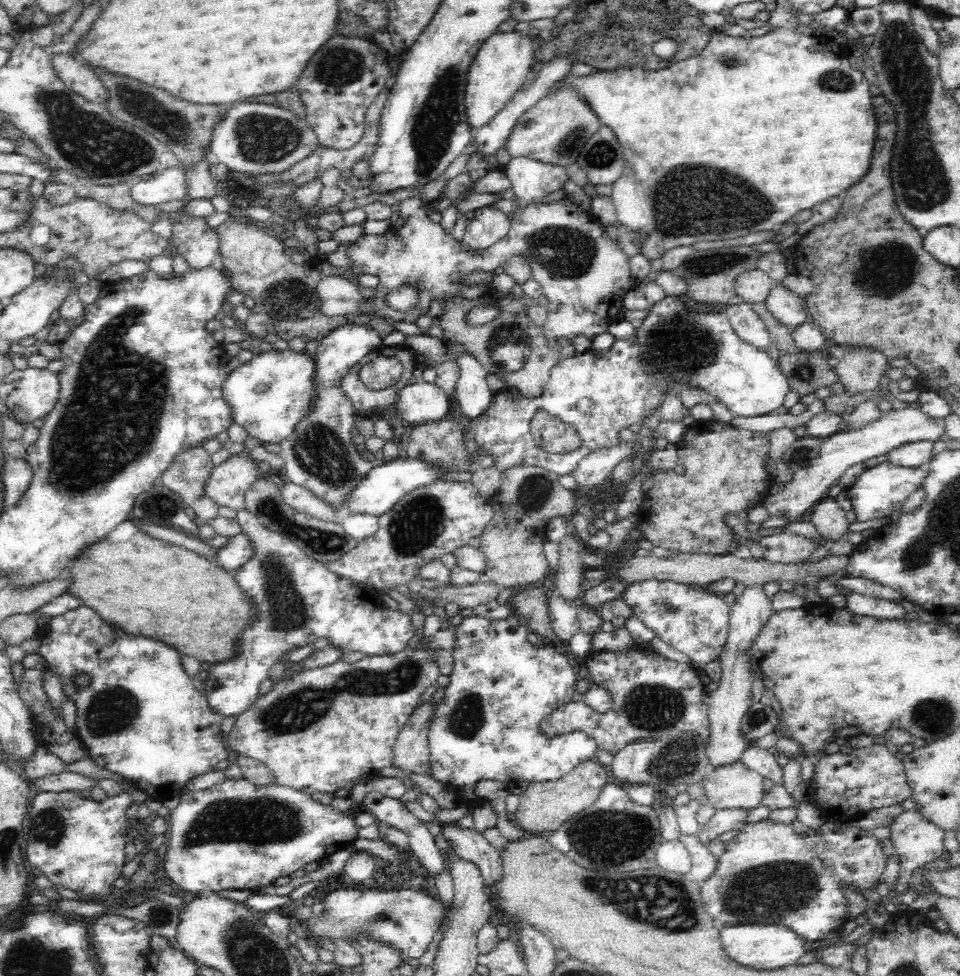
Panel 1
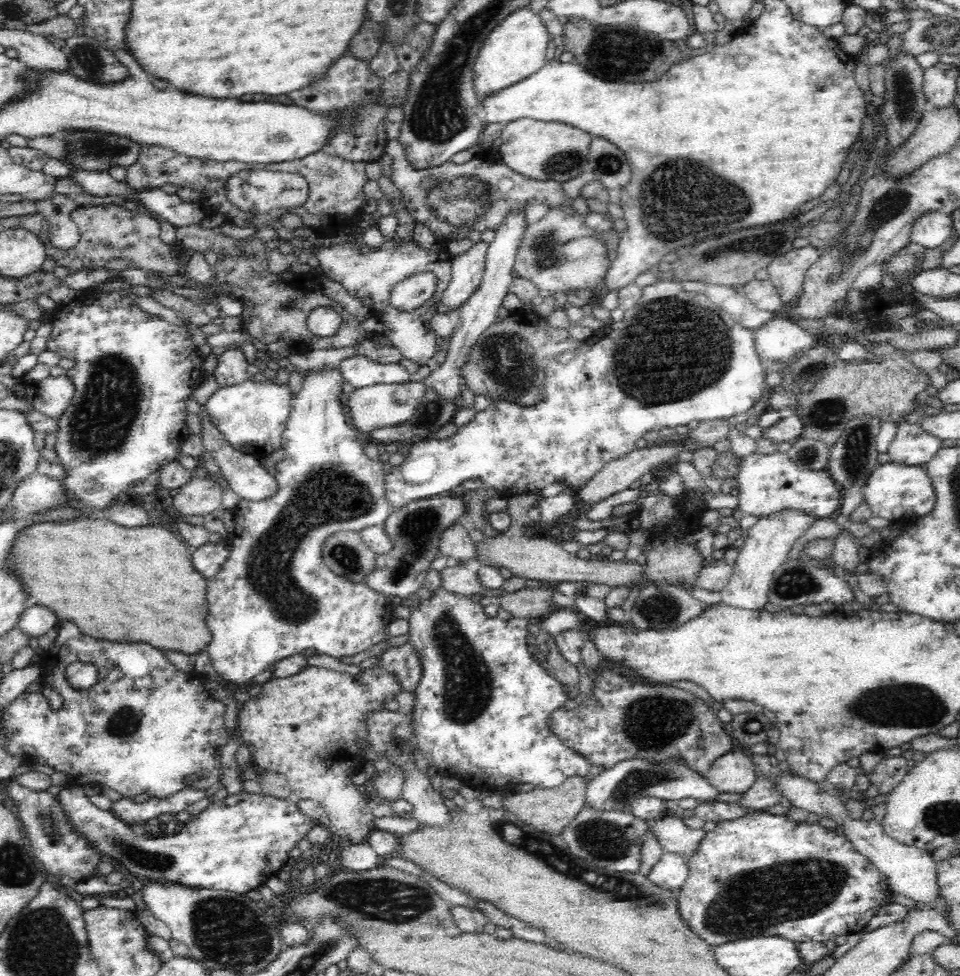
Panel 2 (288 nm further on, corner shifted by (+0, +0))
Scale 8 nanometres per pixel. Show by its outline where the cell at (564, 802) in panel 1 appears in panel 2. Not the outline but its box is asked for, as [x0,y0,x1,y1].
[504,774,590,836]

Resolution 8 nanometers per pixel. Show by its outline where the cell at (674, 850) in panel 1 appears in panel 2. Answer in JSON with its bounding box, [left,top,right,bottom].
[648,850,690,890]

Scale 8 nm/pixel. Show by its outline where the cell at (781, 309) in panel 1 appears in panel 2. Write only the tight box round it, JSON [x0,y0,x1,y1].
[770,246,822,304]

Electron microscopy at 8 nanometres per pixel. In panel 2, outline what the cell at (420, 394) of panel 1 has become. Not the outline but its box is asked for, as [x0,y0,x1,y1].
[348,382,426,432]

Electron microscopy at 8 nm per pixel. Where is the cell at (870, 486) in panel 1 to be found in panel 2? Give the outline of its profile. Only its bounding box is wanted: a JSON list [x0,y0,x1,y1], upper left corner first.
[864,464,936,522]

